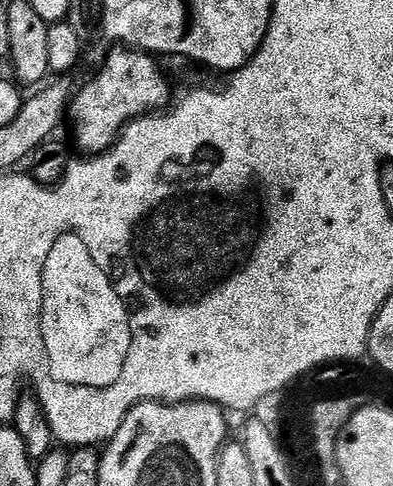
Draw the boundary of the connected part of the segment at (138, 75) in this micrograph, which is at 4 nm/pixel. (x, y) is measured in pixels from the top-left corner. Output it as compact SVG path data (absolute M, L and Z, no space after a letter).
M130 47L112 49L115 50L108 55L99 74L80 93L78 90L69 102L69 125L71 121L75 141L83 155L104 153L115 144L127 122L162 110L172 96L171 89L167 86L167 77L159 70L159 65L155 62L158 60L152 54Z

